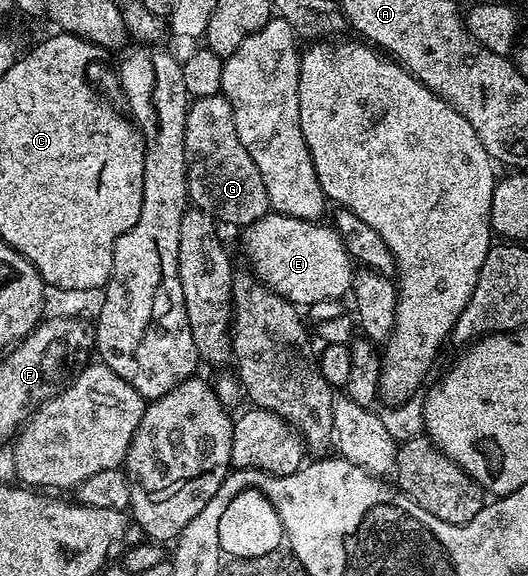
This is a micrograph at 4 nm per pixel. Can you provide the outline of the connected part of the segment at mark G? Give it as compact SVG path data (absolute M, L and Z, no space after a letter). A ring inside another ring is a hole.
M224 94L192 99L186 116L186 164L188 166L189 202L196 209L209 213L218 223L226 222L229 226L244 228L250 226L257 218L270 213L267 188L263 184L263 176L259 176L259 168L255 168L255 160L247 156L247 148L239 140L239 132L235 128L233 109Z

